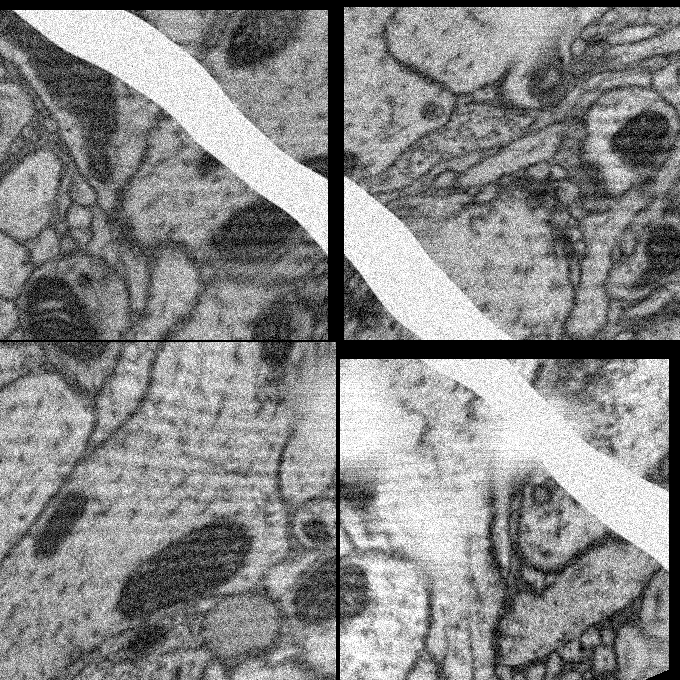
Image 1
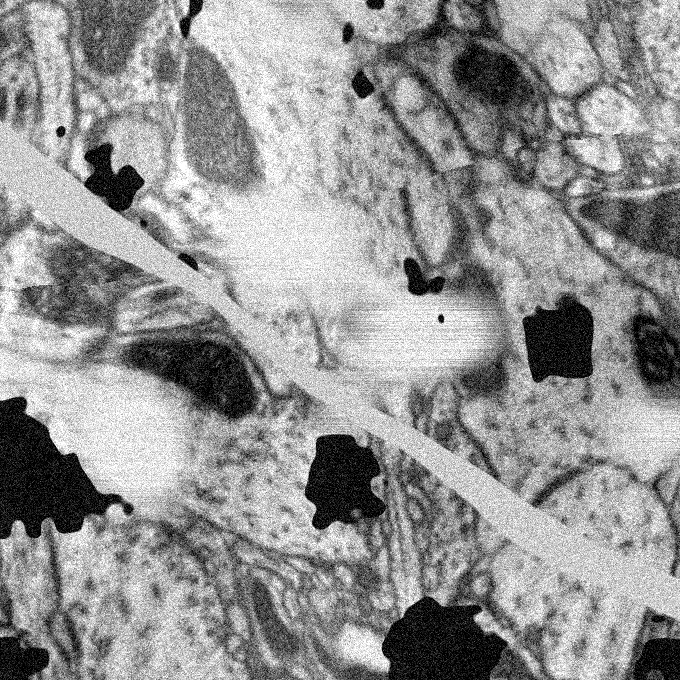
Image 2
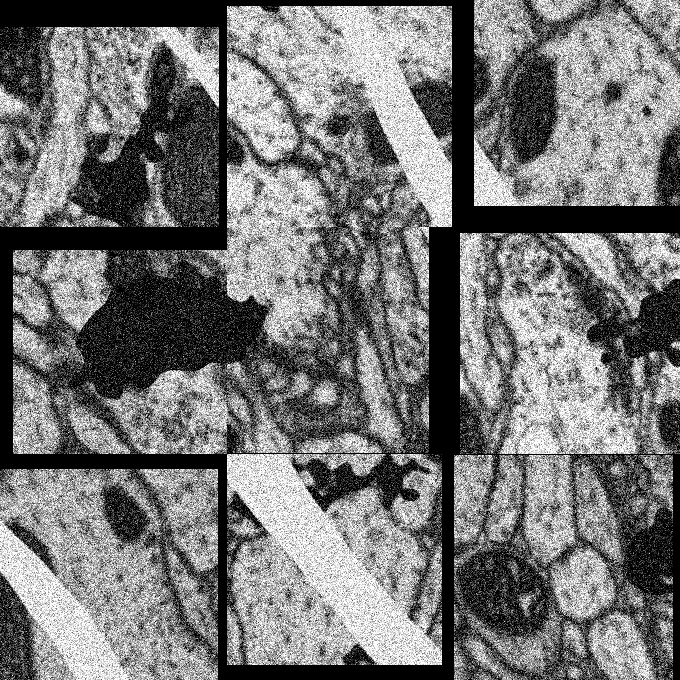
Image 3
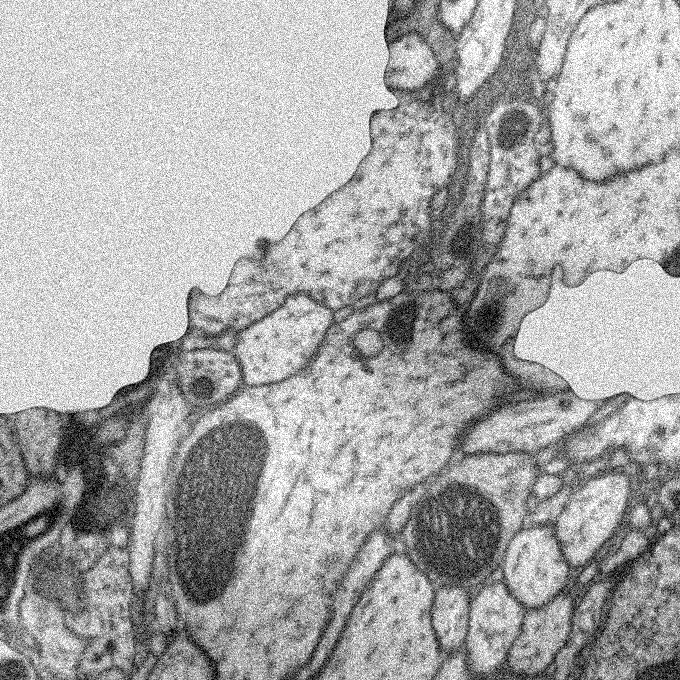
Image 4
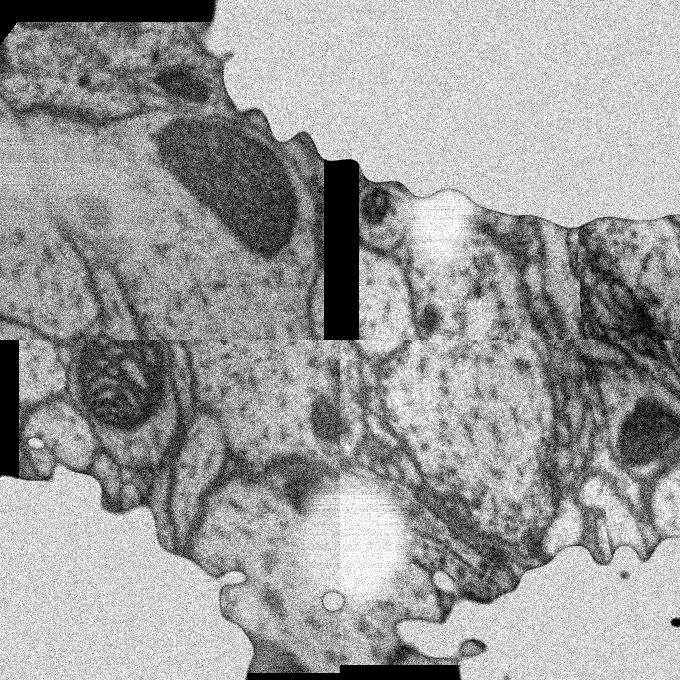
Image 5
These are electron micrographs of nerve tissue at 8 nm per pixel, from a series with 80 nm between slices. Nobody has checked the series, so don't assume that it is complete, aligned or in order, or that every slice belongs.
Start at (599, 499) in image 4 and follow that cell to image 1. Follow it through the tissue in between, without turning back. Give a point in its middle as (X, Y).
(23, 204)

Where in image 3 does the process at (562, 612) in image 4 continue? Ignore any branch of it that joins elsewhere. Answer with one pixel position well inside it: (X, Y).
(595, 519)

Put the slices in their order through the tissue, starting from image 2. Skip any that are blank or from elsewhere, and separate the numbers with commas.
2, 1, 3, 5, 4

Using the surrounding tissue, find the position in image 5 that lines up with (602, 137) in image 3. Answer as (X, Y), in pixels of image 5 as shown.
(287, 571)

